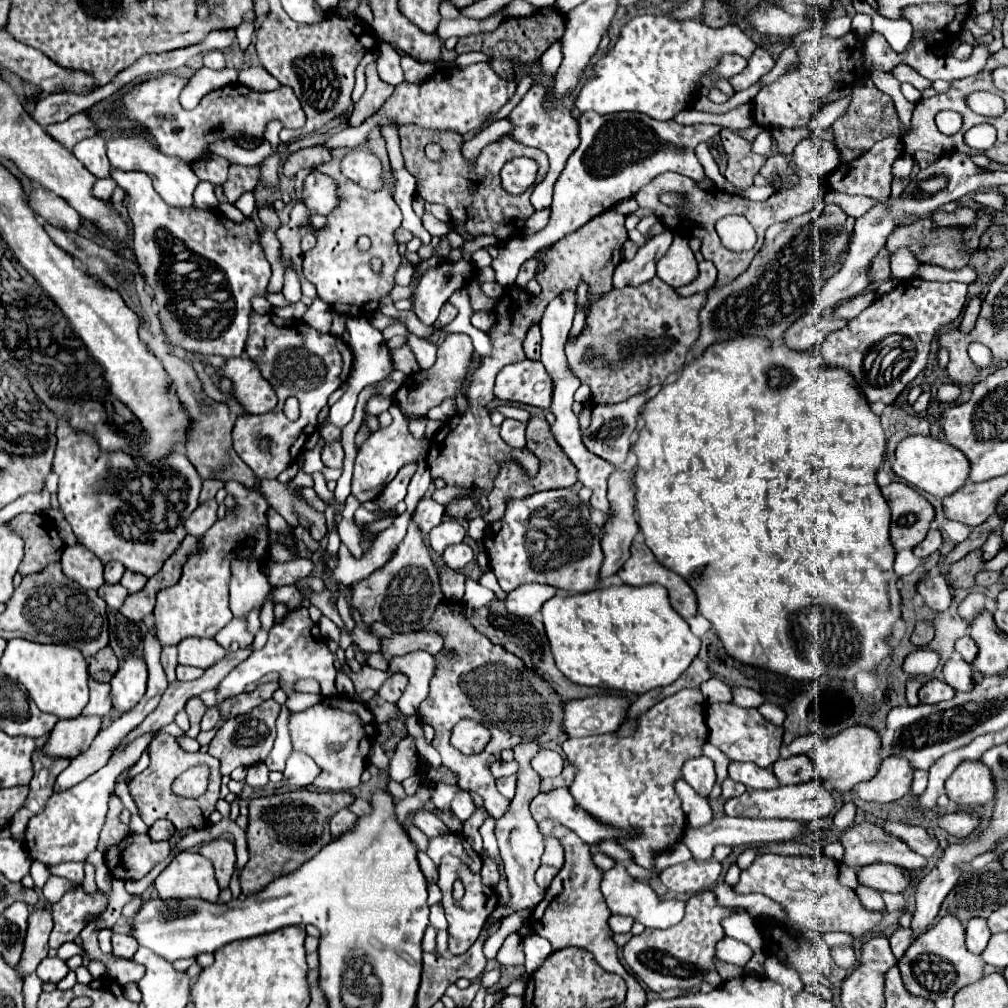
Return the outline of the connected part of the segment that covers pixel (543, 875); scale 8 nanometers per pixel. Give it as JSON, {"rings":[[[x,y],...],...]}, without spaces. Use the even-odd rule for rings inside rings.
{"rings":[[[541,865],[535,873],[535,881],[541,888],[547,889],[559,870],[550,866]]]}

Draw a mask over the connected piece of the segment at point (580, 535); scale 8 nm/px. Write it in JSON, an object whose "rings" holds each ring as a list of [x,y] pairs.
{"rings":[[[561,488],[561,490],[545,490],[537,492],[535,496],[527,496],[521,500],[509,500],[505,516],[493,524],[489,524],[483,544],[489,554],[491,568],[507,592],[523,582],[539,582],[551,584],[555,588],[563,588],[567,592],[591,592],[599,588],[599,570],[603,564],[603,550],[599,546],[599,532],[601,528],[591,520],[589,506],[583,504],[577,496],[575,488]]]}

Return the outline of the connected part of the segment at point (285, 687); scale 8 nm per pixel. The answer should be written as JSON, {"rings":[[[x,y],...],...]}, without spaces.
{"rings":[[[297,608],[293,612],[287,612],[285,620],[275,624],[269,630],[269,640],[267,644],[253,652],[247,660],[243,660],[239,666],[235,666],[235,670],[231,670],[223,682],[217,686],[217,702],[225,700],[225,698],[233,698],[241,692],[245,692],[247,684],[257,682],[261,676],[265,676],[267,672],[277,672],[279,674],[279,684],[281,690],[285,694],[293,694],[295,692],[295,682],[303,680],[303,678],[313,678],[319,682],[321,686],[321,694],[325,698],[333,698],[337,696],[337,688],[335,688],[335,658],[327,648],[327,642],[315,634],[315,622],[309,618],[309,610],[307,608]]]}

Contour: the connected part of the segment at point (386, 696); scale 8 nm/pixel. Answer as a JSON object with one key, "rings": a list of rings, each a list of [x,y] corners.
{"rings":[[[397,672],[397,674],[393,674],[393,676],[389,676],[385,680],[385,684],[379,690],[379,696],[383,700],[387,700],[387,702],[397,702],[401,698],[401,694],[403,694],[405,688],[407,688],[407,676],[401,674],[401,672]]]}

